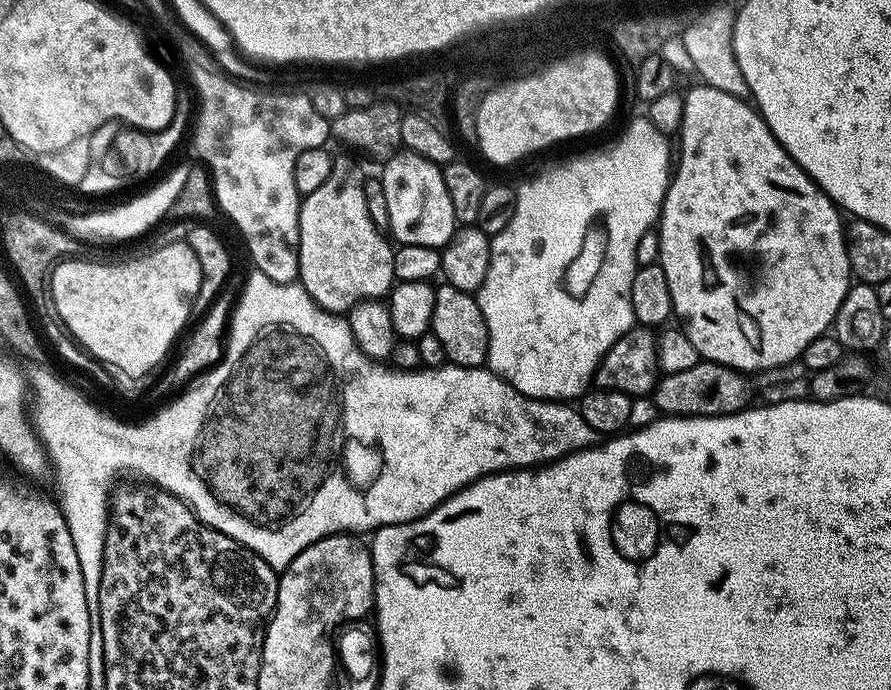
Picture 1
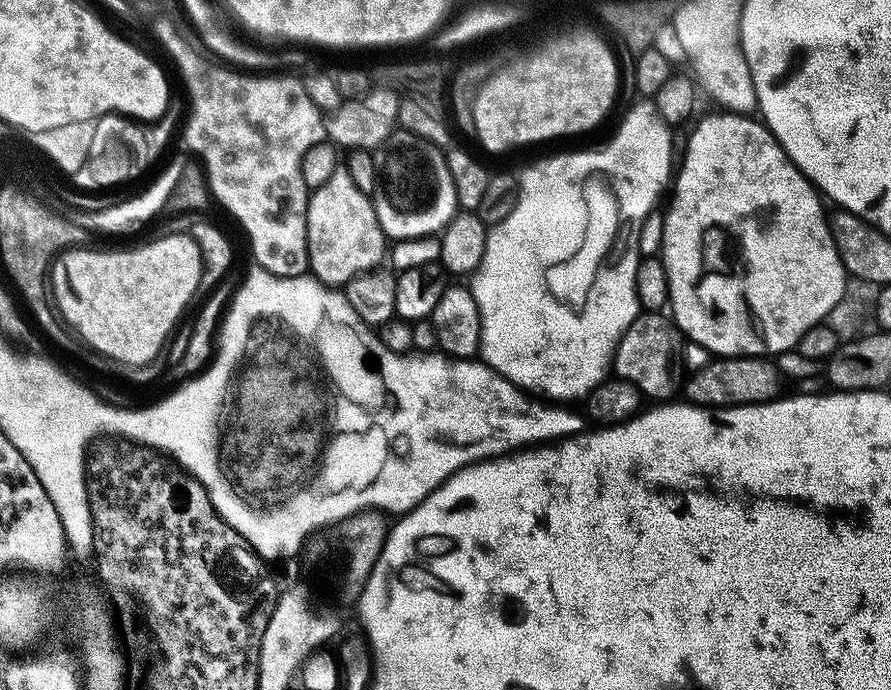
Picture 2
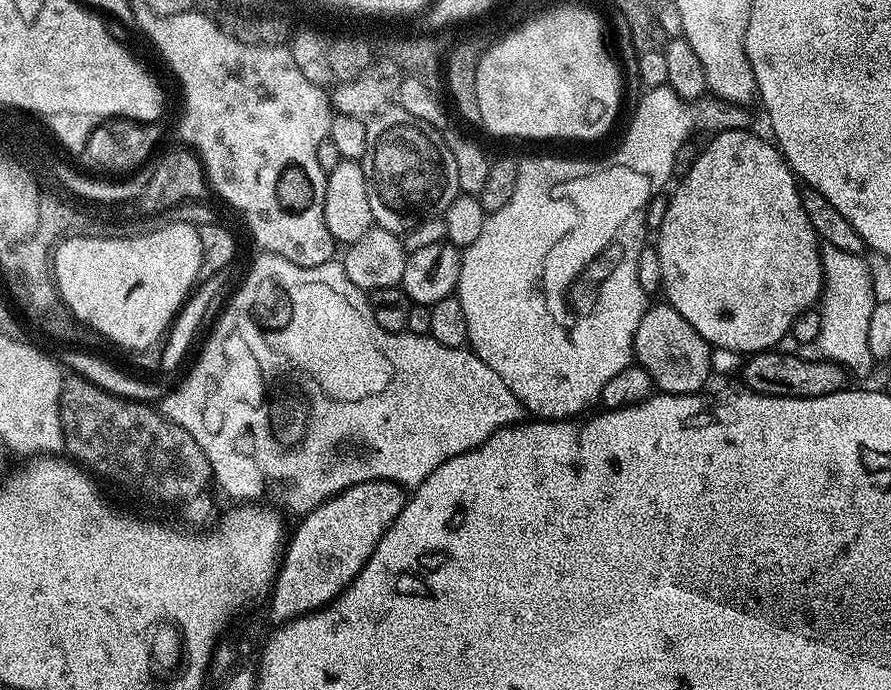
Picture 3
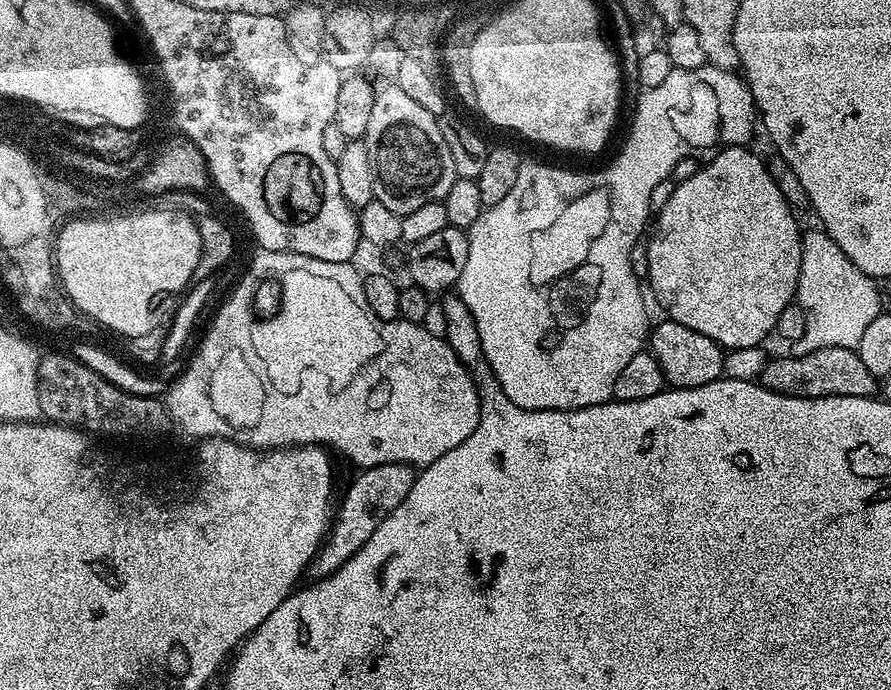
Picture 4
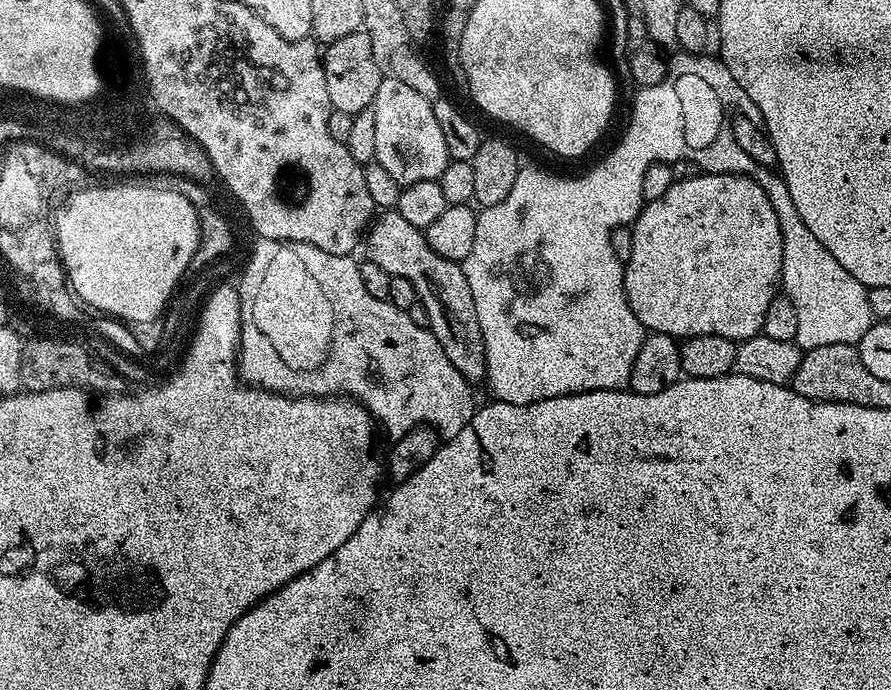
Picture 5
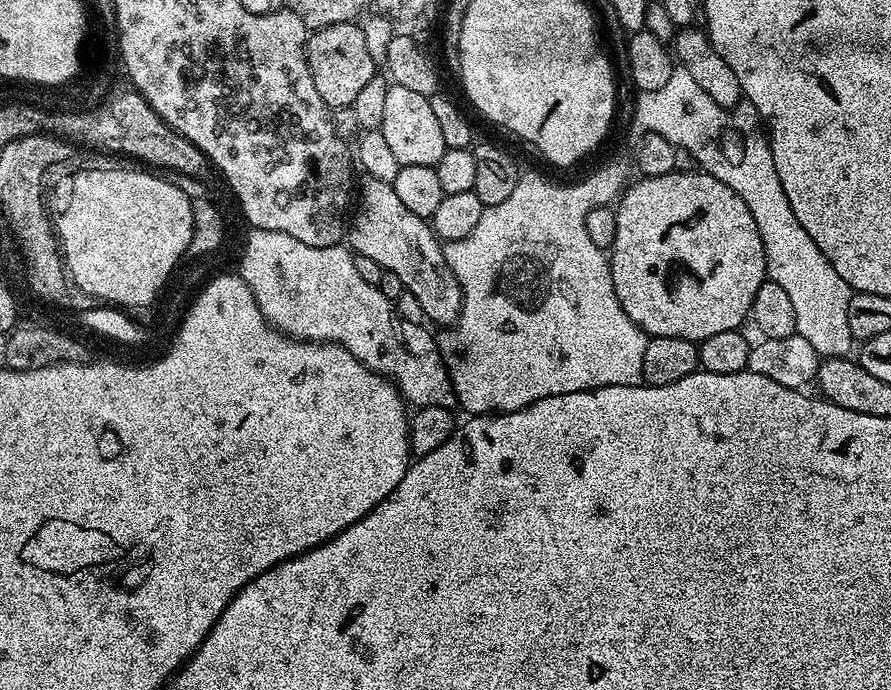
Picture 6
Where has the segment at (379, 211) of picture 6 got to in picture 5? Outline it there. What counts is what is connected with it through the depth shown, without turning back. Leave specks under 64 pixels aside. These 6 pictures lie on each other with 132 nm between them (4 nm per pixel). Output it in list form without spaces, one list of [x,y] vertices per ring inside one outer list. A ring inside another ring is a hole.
[[[394,210],[382,212],[371,221],[366,232],[367,259],[382,266],[382,270],[386,270],[389,276],[401,276],[412,283],[419,307],[424,307],[424,312],[428,315],[427,327],[434,338],[438,338],[438,346],[446,350],[446,358],[454,362],[462,375],[469,378],[483,377],[486,372],[484,335],[478,326],[474,294],[470,294],[470,282],[466,282],[463,267],[457,261],[442,258],[442,254],[434,254],[423,231],[410,226],[402,214]]]

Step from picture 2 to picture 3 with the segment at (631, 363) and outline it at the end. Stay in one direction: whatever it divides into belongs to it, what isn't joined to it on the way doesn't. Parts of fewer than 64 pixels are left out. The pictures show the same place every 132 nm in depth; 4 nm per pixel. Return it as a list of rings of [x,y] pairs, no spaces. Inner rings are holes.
[[[659,303],[653,308],[652,305],[645,307],[642,322],[638,322],[638,330],[634,330],[632,355],[635,363],[650,376],[653,385],[661,393],[669,396],[691,396],[699,393],[703,389],[700,387],[707,382],[712,372],[712,348],[671,304]]]

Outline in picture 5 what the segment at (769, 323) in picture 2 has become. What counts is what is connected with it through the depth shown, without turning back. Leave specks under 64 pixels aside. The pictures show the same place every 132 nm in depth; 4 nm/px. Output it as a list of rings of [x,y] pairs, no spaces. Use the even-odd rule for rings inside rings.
[[[704,172],[694,178],[677,180],[671,184],[666,194],[657,201],[645,203],[640,209],[640,217],[631,225],[634,238],[634,250],[630,250],[630,258],[624,264],[624,289],[630,302],[630,310],[638,318],[638,322],[648,332],[661,332],[667,336],[687,338],[702,334],[718,334],[722,338],[741,342],[751,336],[761,335],[766,318],[766,310],[770,310],[770,302],[781,291],[780,275],[782,274],[782,230],[778,222],[778,214],[774,214],[774,206],[770,206],[770,198],[766,190],[752,176],[741,176],[734,172]]]

